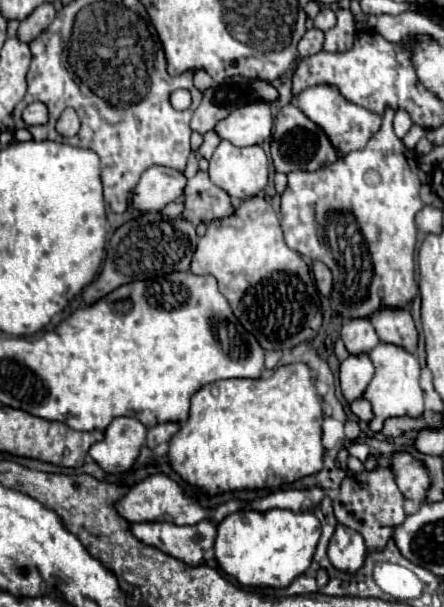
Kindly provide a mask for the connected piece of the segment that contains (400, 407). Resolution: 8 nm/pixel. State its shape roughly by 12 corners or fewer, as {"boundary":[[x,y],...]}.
{"boundary":[[378,343],[376,373],[364,393],[372,431],[388,417],[420,417],[418,359]]}

